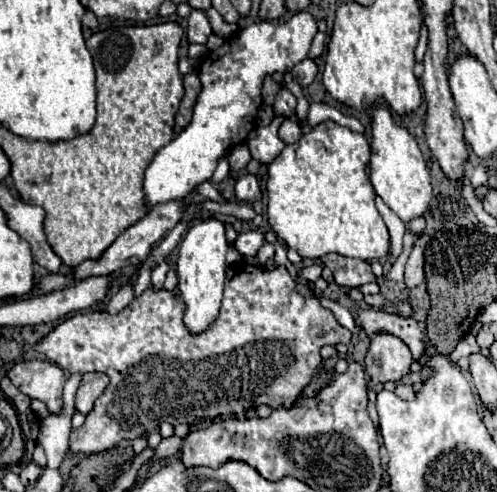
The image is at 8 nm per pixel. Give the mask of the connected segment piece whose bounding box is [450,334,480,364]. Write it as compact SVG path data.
M466 334L466 336L456 344L456 348L450 352L450 360L456 364L462 356L472 354L474 350L480 350L480 348L478 348L478 344L476 344L476 338L474 338L472 334Z

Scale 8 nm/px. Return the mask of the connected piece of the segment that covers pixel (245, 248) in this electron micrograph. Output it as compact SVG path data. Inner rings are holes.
M250 230L250 232L238 234L238 238L236 238L236 242L234 242L234 248L236 248L242 256L256 256L258 248L260 248L264 242L266 242L266 238L264 238L262 232Z

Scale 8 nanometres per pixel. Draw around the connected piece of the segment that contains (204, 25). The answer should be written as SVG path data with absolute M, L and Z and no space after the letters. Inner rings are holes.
M192 10L192 14L188 16L188 42L206 44L210 34L212 34L212 28L206 14L202 10Z

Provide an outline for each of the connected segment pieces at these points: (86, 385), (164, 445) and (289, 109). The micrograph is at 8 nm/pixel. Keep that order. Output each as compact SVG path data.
M96 372L84 374L76 392L76 410L82 414L88 414L94 406L94 400L104 392L106 384L108 384L106 374L96 374Z
M178 436L164 438L164 440L160 442L160 446L156 448L154 458L156 458L156 460L158 460L158 458L172 458L172 456L176 456L176 454L178 454L180 446L182 446L182 438L178 438Z
M282 86L282 90L276 94L274 114L290 118L290 116L294 116L294 110L296 110L296 98L294 98L294 94L286 86Z

